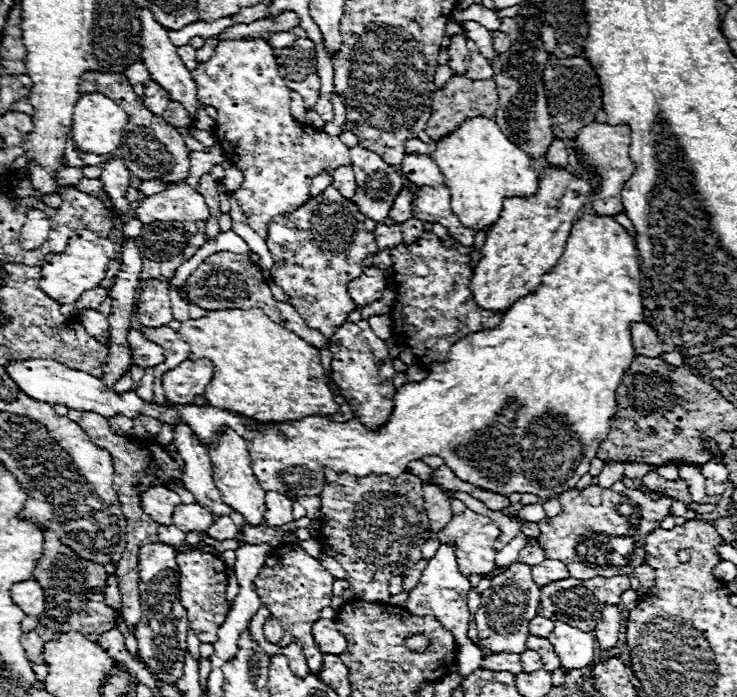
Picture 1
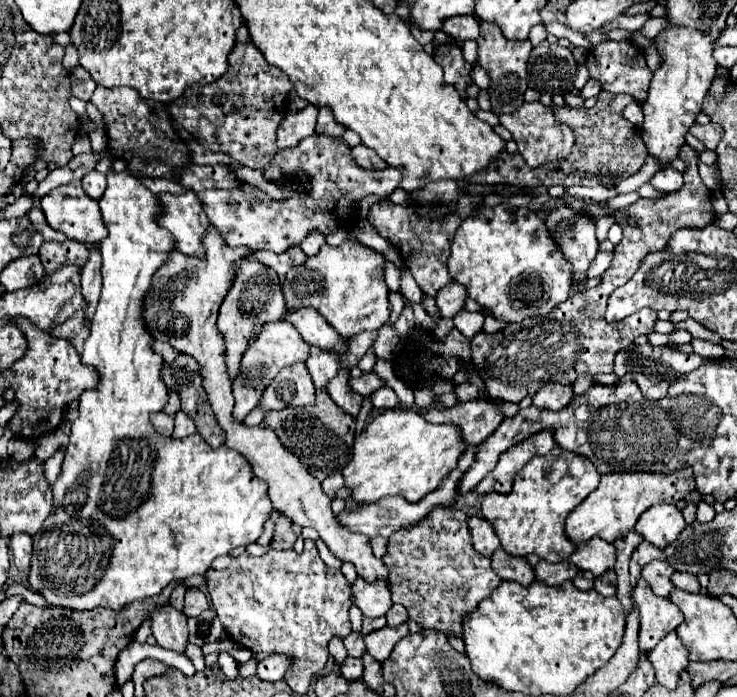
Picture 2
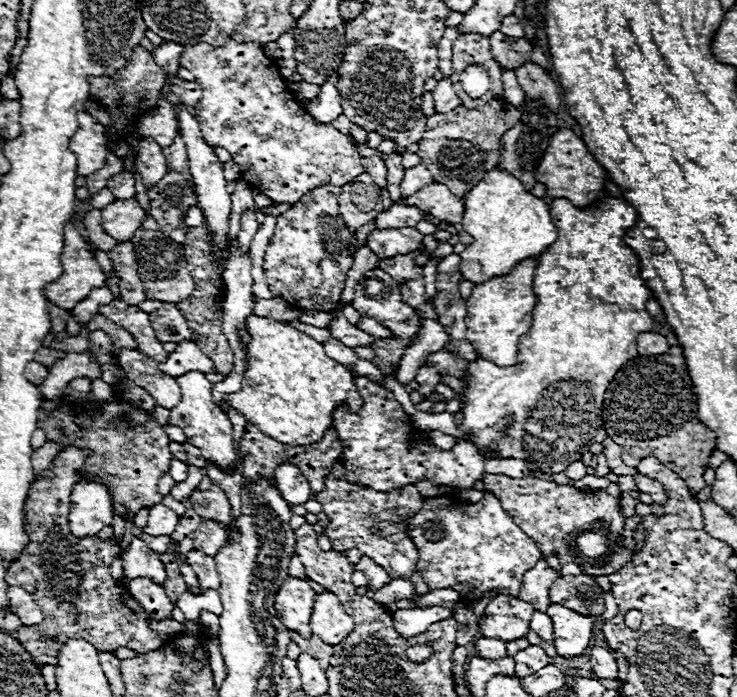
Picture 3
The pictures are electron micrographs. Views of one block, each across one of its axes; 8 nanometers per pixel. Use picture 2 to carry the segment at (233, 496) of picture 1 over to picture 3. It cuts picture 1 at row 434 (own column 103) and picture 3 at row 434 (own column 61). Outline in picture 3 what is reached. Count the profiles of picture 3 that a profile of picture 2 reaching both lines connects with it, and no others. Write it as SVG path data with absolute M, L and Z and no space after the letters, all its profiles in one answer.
M188 372L178 376L176 382L182 388L182 400L176 408L172 408L168 424L180 426L188 434L188 442L204 452L204 458L214 462L218 468L234 468L236 466L236 450L232 440L232 424L228 416L212 402L212 384L206 380L202 372Z

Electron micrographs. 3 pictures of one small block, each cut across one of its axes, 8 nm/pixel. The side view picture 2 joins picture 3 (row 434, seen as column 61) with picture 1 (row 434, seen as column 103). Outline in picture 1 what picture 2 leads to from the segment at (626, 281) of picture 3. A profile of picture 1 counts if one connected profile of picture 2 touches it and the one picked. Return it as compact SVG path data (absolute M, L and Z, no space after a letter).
M586 214L576 220L576 224L572 224L564 254L560 256L556 266L542 276L538 290L512 304L496 328L474 332L472 336L456 342L450 348L448 360L440 366L434 366L428 378L398 388L394 398L394 412L390 414L388 424L380 430L366 428L358 418L338 424L326 418L308 416L296 424L262 424L268 426L268 430L252 432L240 422L238 414L222 408L186 404L180 406L180 410L172 410L166 404L144 404L136 392L118 396L114 390L108 390L98 378L80 370L72 370L56 360L10 360L10 364L4 368L20 386L20 390L24 390L24 394L48 404L62 404L82 412L96 412L106 418L112 418L114 414L134 418L142 412L144 416L158 418L162 424L170 426L174 426L174 420L180 416L190 424L194 434L204 444L212 440L210 436L214 434L214 430L218 430L220 426L230 426L248 440L252 470L264 490L280 492L288 498L320 496L324 486L324 466L330 466L336 472L348 472L352 476L388 474L396 478L406 472L408 462L424 456L440 456L460 480L502 496L510 492L528 492L542 498L552 498L554 494L562 494L576 486L576 482L588 472L590 460L596 458L598 446L610 432L610 418L616 412L614 392L622 380L624 370L636 356L630 340L632 322L644 322L640 260L636 256L634 238L614 218Z

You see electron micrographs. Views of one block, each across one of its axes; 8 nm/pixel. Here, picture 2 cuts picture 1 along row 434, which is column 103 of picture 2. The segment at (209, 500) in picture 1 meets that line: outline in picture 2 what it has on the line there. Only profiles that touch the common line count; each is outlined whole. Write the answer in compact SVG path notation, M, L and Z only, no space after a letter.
M92 170L92 172L88 172L82 178L82 186L84 186L86 194L92 196L92 200L100 200L102 194L104 194L104 190L106 190L106 176L100 174L100 172L96 172L96 170Z

